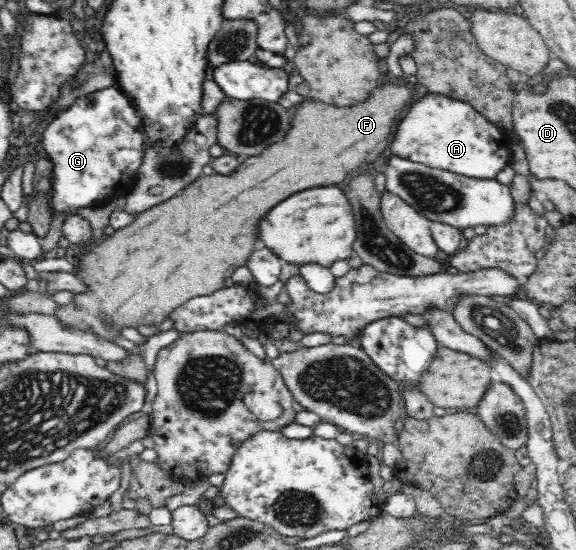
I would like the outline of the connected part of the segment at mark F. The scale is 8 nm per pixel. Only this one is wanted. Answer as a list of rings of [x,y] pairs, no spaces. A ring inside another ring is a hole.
[[[407,80],[404,84],[390,81],[383,83],[373,92],[369,92],[363,102],[349,107],[338,107],[314,98],[305,98],[297,105],[291,119],[291,128],[279,144],[269,144],[261,154],[240,159],[237,168],[228,175],[203,174],[185,188],[183,194],[139,213],[135,224],[117,229],[115,234],[98,246],[90,247],[89,254],[85,254],[77,266],[80,272],[78,277],[88,284],[88,291],[75,294],[71,304],[59,305],[54,313],[56,318],[66,326],[114,339],[124,327],[158,325],[188,300],[210,295],[223,288],[225,278],[231,277],[241,266],[247,266],[251,254],[260,245],[259,222],[267,218],[275,204],[295,192],[301,192],[303,188],[315,188],[319,184],[339,184],[351,172],[359,170],[361,164],[375,162],[385,152],[399,114],[403,114],[403,110],[418,101],[424,93],[423,89],[417,90]],[[103,314],[111,321],[111,326],[102,322],[99,316]]]

